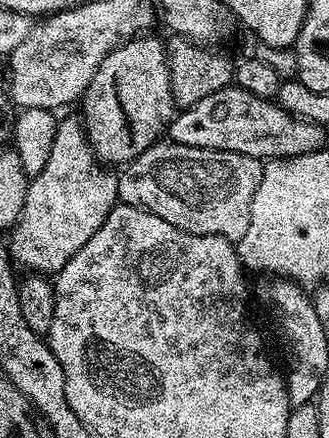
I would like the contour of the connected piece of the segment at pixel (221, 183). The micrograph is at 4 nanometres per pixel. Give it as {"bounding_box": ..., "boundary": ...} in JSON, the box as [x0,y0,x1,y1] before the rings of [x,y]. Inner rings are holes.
{"bounding_box":[117,142,262,242],"boundary":[[[158,142],[120,169],[117,198],[122,204],[145,208],[151,214],[163,218],[163,222],[171,222],[171,226],[184,232],[200,236],[221,236],[236,242],[243,238],[243,234],[247,234],[247,226],[251,222],[251,198],[255,198],[255,190],[259,190],[262,167],[262,161],[245,154]]]}

